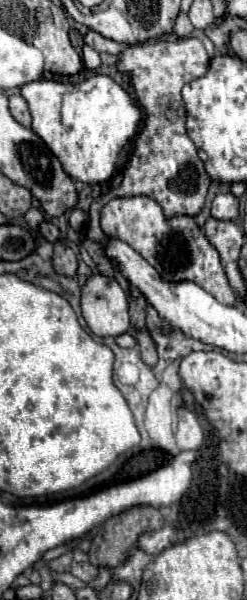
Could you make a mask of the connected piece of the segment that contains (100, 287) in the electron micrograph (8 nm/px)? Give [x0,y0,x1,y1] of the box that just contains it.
[81,276,129,336]

